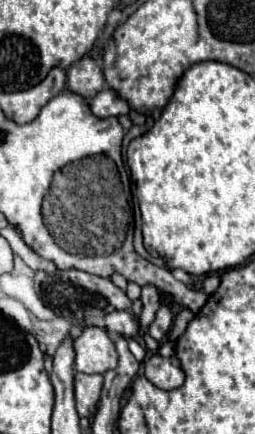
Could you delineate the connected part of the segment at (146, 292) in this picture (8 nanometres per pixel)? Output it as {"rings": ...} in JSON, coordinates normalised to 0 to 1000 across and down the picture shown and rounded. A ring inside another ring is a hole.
{"rings":[[[569,657],[553,666],[553,694],[561,694],[561,721],[545,730],[553,740],[553,772],[584,758],[592,740],[608,735],[608,717],[624,712],[624,684],[631,684],[631,671],[616,671],[616,661],[600,657]]]}

